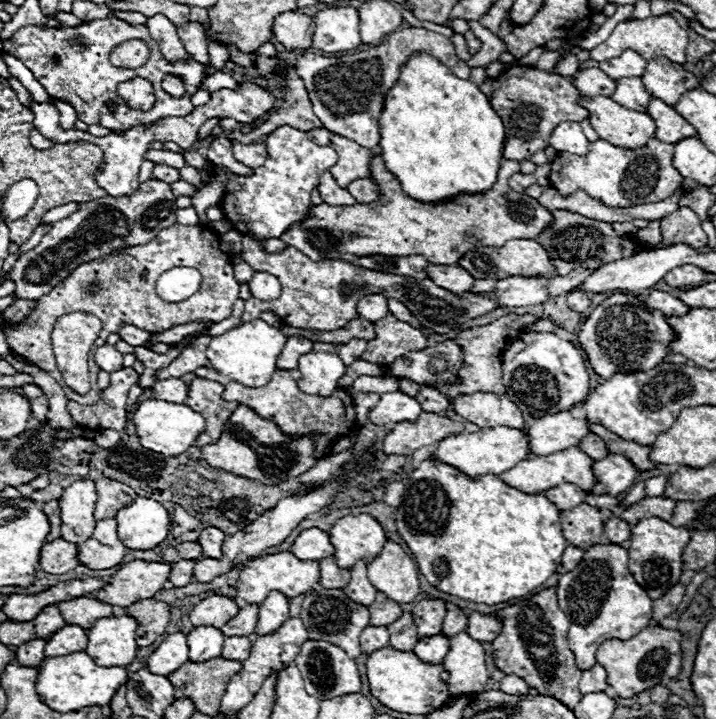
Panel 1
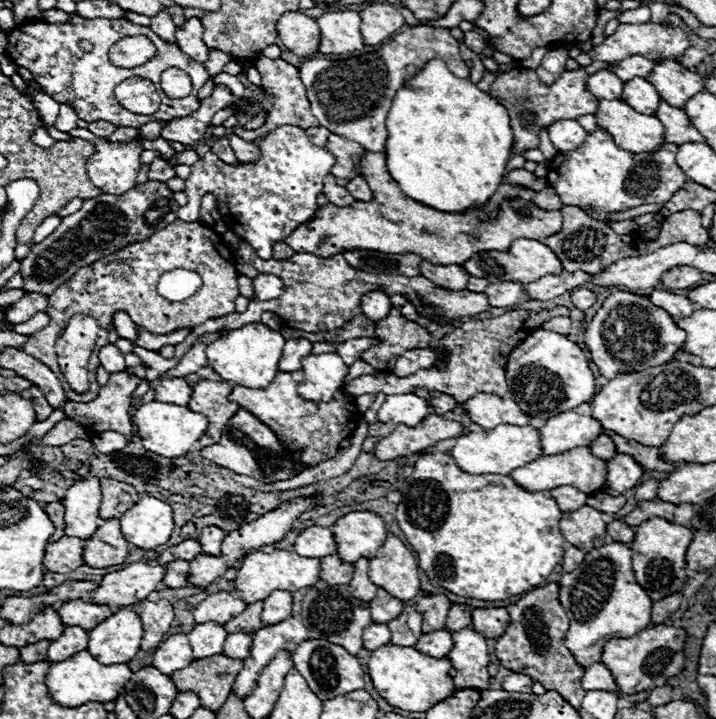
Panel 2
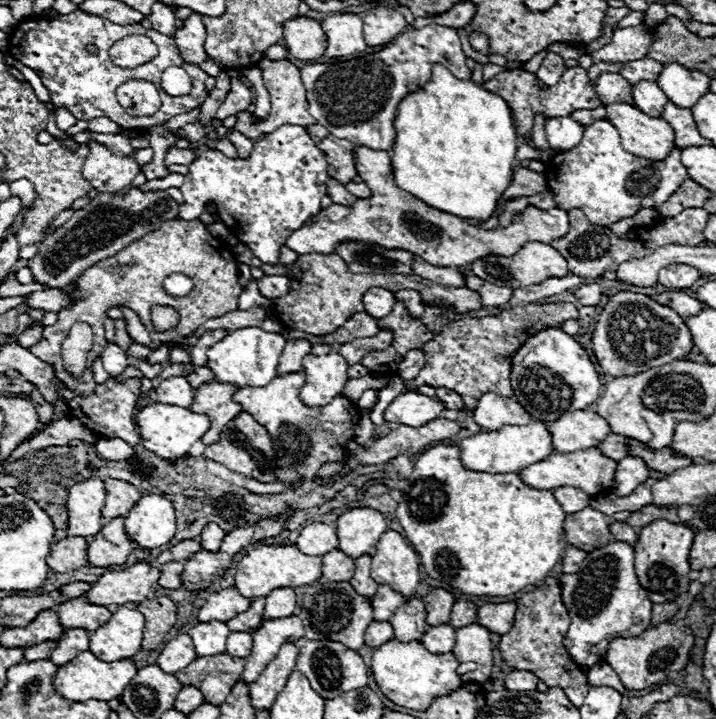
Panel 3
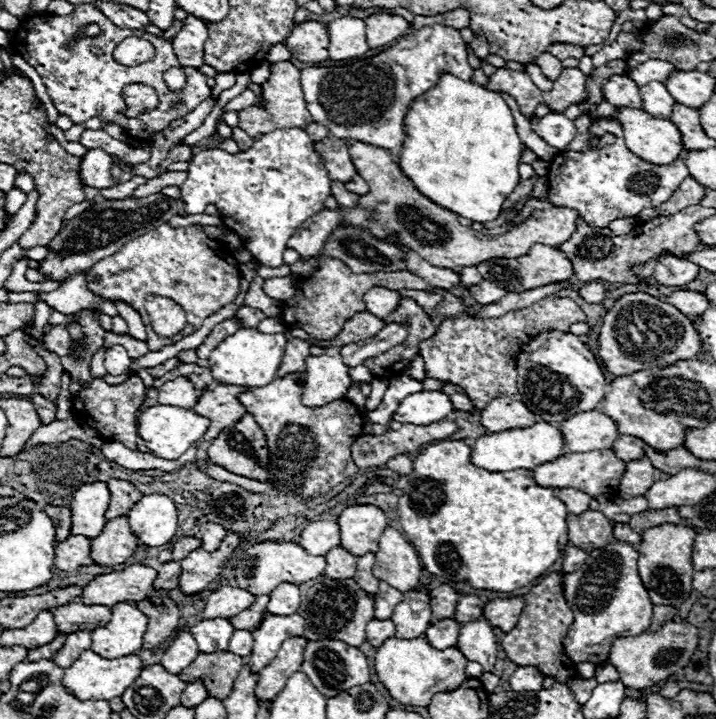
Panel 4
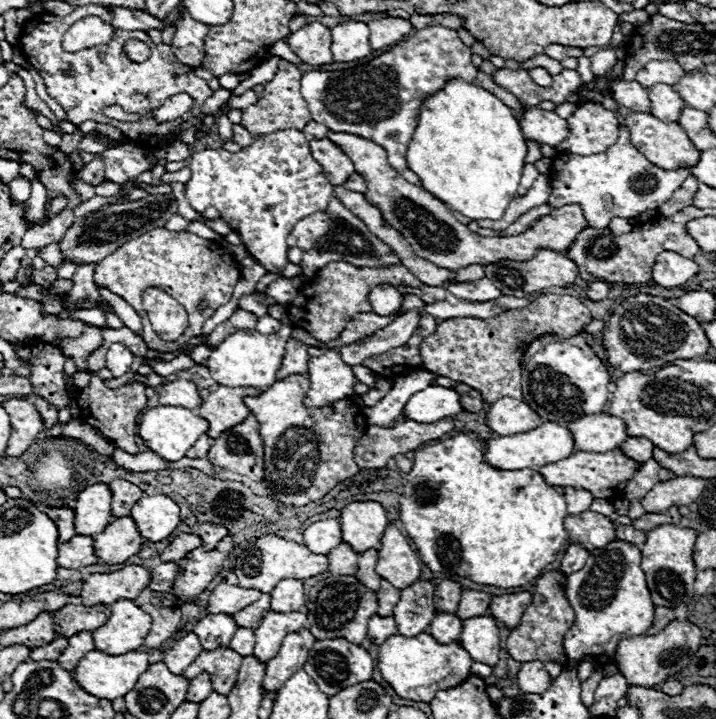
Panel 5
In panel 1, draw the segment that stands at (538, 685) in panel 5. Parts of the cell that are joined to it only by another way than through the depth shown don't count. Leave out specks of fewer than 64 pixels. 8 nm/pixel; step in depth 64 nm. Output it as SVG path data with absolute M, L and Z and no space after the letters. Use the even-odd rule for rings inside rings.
M504 676L500 680L500 690L504 690L506 694L528 694L528 686L522 678L516 678L516 676Z

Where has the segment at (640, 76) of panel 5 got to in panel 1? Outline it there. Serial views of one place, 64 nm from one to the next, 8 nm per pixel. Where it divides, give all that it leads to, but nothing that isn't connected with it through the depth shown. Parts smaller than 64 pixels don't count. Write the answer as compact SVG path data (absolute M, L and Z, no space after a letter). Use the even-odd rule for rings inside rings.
M626 50L620 56L610 58L606 62L600 62L600 70L604 70L614 80L628 78L628 76L640 76L644 66L646 66L646 60L632 50Z

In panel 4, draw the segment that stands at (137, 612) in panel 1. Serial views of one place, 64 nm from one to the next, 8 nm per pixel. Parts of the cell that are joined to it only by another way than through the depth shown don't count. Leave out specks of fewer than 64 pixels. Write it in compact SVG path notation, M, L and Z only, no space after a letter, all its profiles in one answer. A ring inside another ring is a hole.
M146 598L136 602L136 606L148 616L148 630L144 634L144 648L158 648L178 626L180 610L174 600L162 598Z

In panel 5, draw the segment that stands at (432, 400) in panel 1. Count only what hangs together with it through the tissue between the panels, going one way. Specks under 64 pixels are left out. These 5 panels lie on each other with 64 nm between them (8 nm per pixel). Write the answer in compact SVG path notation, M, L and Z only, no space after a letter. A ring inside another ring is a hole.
M456 384L454 390L458 392L460 404L462 404L462 408L464 408L466 412L480 412L480 410L486 408L484 402L482 402L482 398L480 398L480 394L478 394L476 390L468 388L466 384Z

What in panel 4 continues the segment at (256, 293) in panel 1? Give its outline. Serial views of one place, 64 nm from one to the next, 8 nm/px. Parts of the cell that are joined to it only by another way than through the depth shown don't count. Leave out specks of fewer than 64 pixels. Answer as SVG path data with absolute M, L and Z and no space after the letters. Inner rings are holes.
M290 276L266 278L262 288L264 288L264 294L274 300L288 300L294 294L294 280Z

